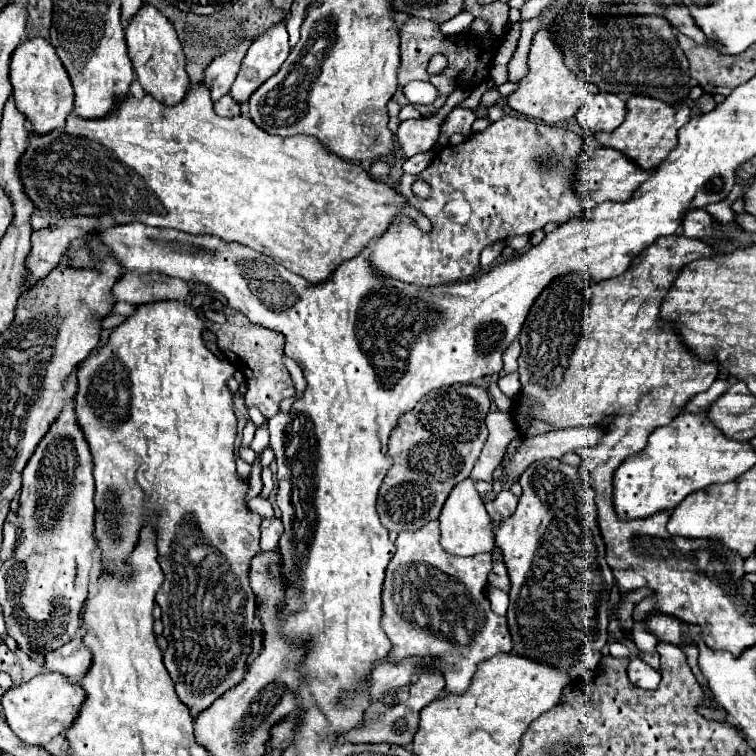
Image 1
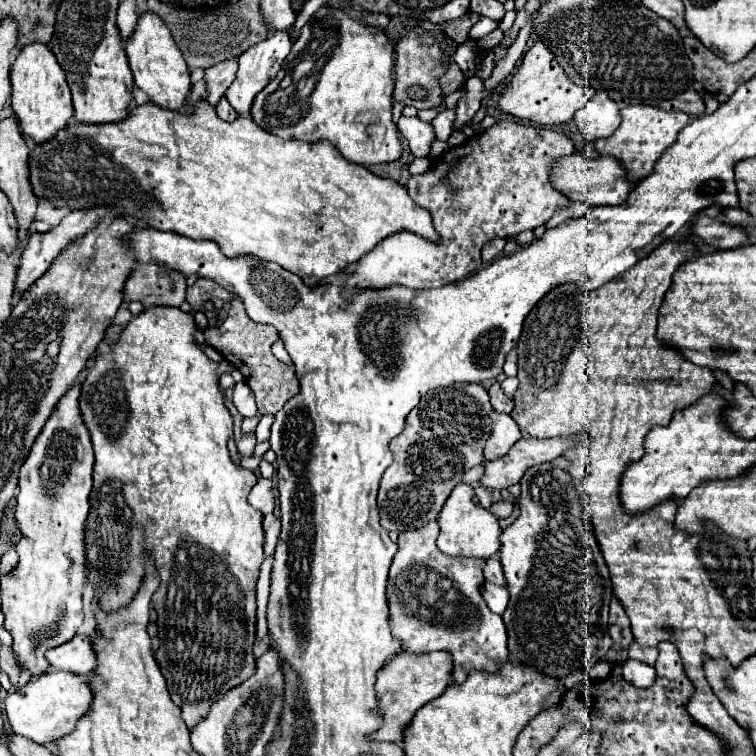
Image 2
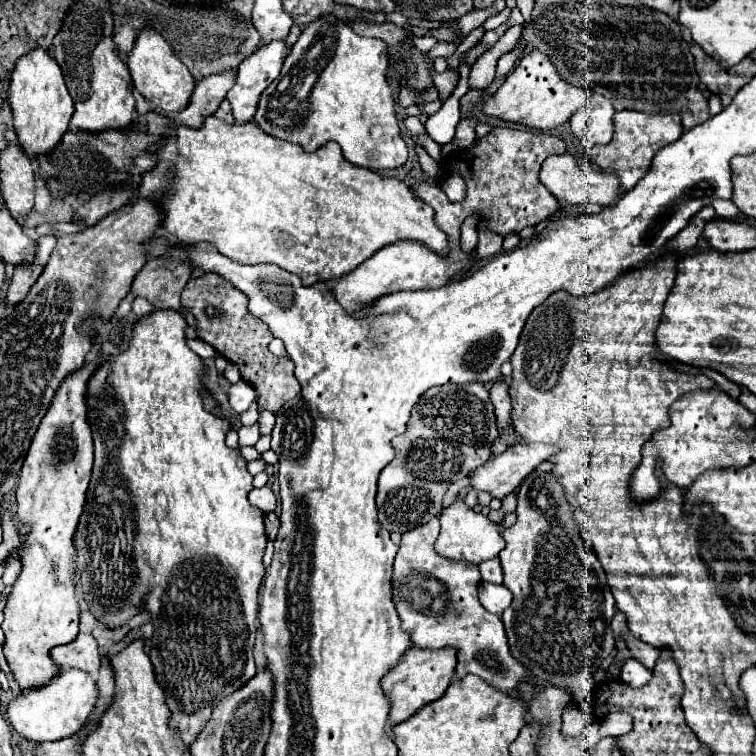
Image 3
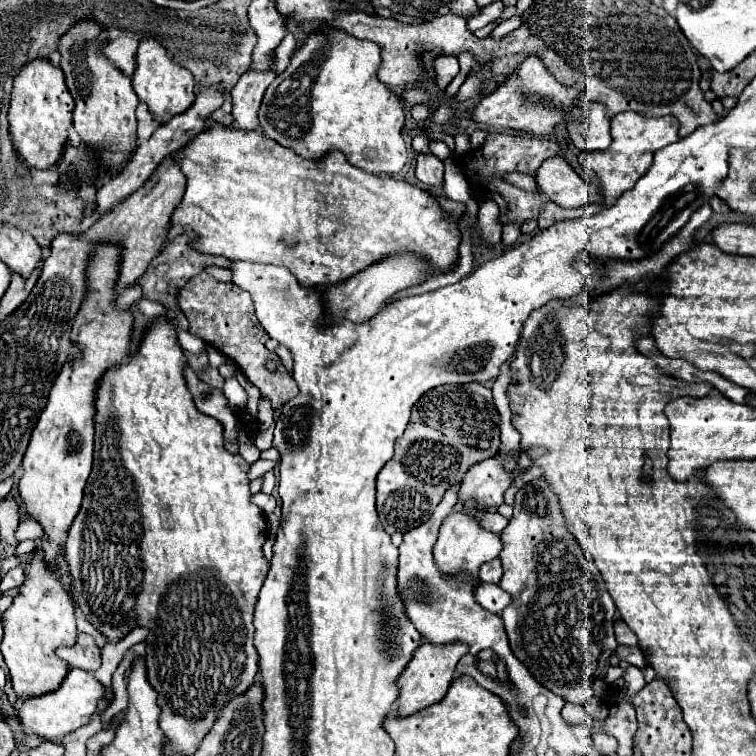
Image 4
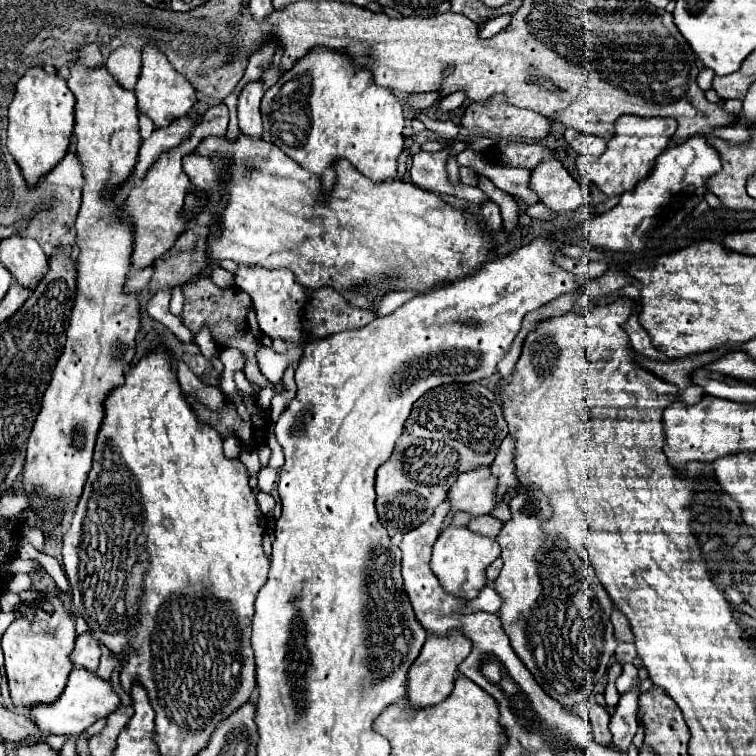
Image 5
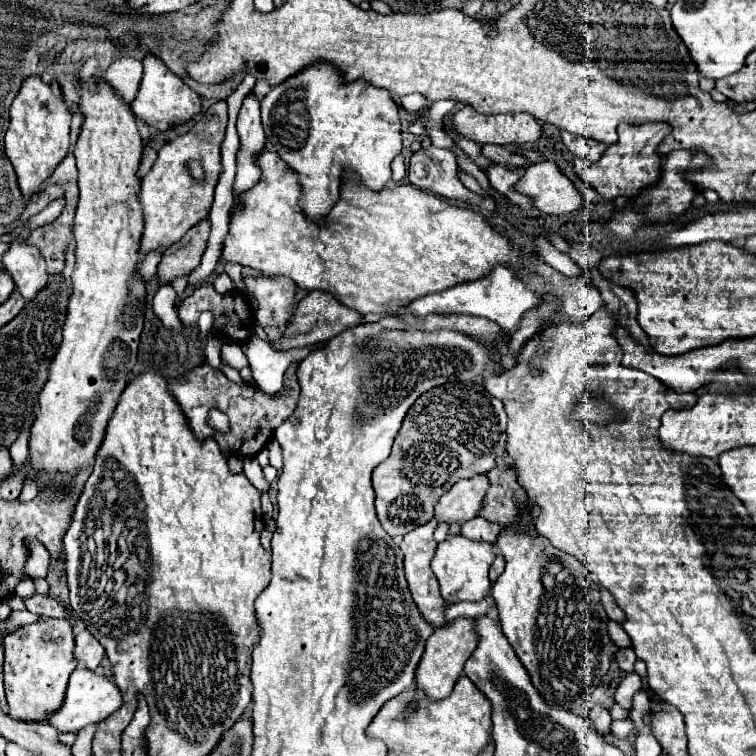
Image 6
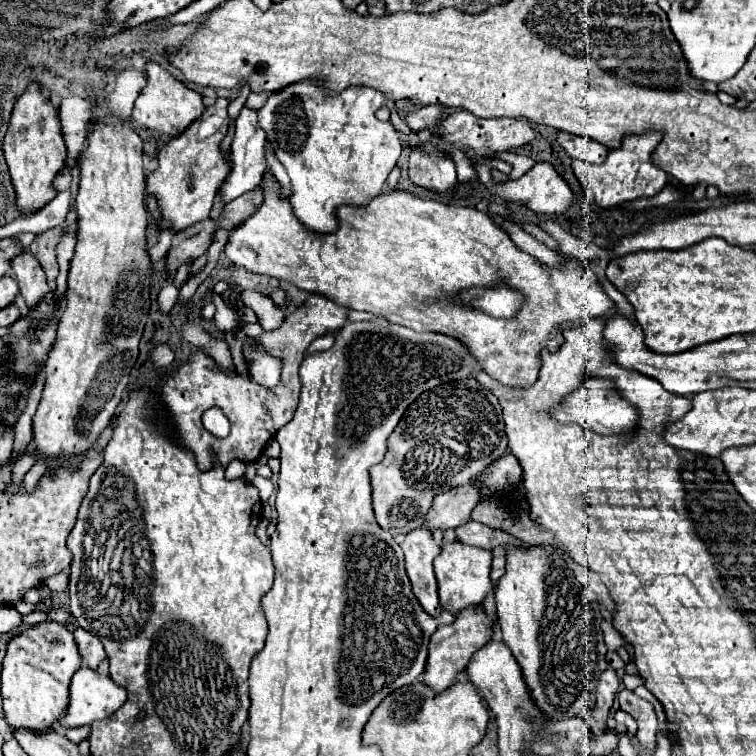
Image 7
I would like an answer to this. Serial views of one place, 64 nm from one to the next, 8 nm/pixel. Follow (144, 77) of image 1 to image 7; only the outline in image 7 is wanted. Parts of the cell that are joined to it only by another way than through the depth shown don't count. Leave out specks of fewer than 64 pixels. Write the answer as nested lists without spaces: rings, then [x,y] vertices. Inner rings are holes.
[[[150,60],[146,62],[146,86],[140,90],[140,96],[134,102],[132,120],[136,124],[142,124],[148,130],[154,130],[158,134],[176,136],[188,128],[200,114],[204,112],[202,96],[190,88],[186,88],[180,80],[176,80],[168,70],[164,70],[158,62]]]

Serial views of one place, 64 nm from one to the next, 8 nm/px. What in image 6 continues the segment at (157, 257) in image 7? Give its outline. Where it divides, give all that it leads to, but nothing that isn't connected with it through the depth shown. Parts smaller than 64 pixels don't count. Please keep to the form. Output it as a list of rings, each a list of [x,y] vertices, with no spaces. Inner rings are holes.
[[[150,252],[150,254],[146,254],[146,258],[140,262],[140,268],[138,268],[138,276],[142,278],[142,282],[148,282],[154,274],[156,274],[156,266],[158,266],[158,262],[160,262],[160,254],[162,252]]]

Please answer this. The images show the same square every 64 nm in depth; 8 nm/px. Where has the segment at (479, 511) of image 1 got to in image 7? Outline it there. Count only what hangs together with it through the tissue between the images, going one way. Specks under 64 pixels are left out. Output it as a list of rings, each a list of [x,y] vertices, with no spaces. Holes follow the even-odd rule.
[[[458,540],[442,544],[442,552],[434,560],[434,572],[438,580],[438,592],[442,592],[440,604],[444,610],[458,614],[470,604],[480,604],[494,588],[490,580],[490,564],[492,552],[484,552],[484,548],[472,548],[470,544],[460,544]]]

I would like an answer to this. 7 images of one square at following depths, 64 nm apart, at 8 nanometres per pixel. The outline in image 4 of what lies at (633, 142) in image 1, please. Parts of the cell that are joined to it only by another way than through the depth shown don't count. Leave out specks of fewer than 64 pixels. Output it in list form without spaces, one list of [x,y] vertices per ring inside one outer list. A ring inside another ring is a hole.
[[[620,112],[612,118],[612,144],[604,152],[582,152],[580,154],[580,164],[586,170],[592,170],[598,174],[604,200],[606,202],[616,202],[628,188],[636,184],[640,176],[650,168],[652,156],[656,150],[676,142],[678,136],[678,120],[674,116],[664,116],[664,118],[644,118],[636,112]]]

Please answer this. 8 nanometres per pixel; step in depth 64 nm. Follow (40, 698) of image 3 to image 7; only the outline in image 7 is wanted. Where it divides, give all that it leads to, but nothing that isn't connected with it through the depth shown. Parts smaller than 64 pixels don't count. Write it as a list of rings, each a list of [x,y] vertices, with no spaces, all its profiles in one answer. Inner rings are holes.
[[[80,668],[72,676],[70,684],[70,704],[66,708],[66,714],[60,716],[56,722],[60,728],[80,728],[80,726],[90,726],[94,720],[108,718],[114,714],[122,704],[126,702],[126,690],[120,688],[110,676],[102,676],[96,670],[90,668]]]

